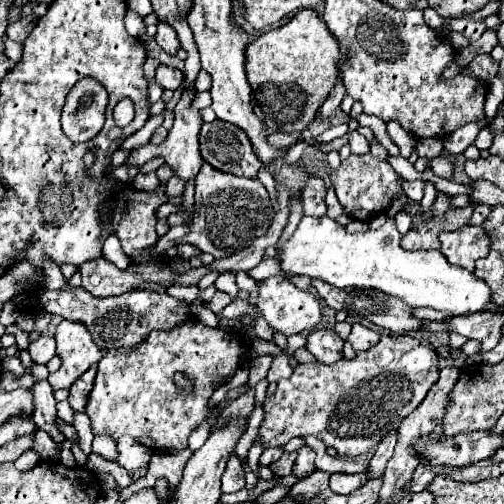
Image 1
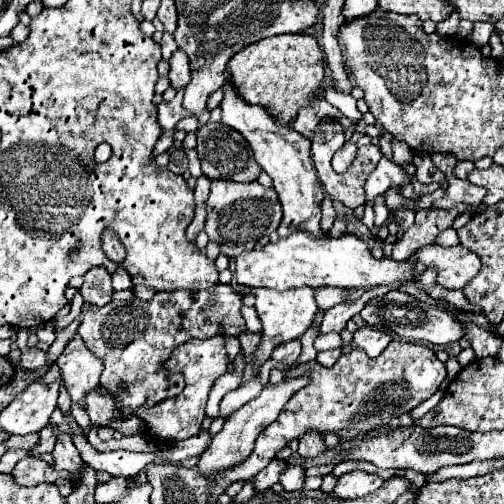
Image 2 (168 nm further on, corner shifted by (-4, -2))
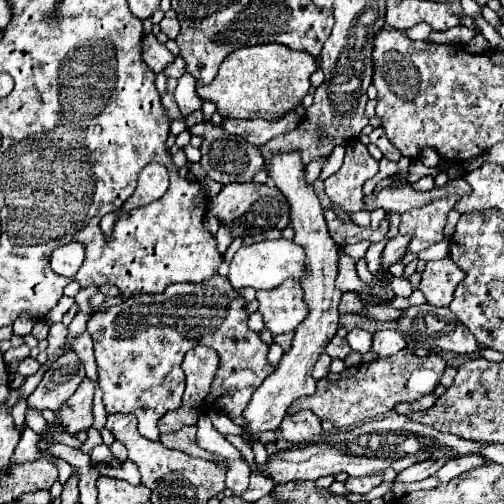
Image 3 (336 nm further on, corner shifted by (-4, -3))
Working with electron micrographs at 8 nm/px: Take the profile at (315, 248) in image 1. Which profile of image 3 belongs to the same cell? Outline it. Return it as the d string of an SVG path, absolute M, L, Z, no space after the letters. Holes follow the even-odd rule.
M276 239L276 241L262 241L262 243L254 243L254 245L242 245L232 263L230 263L230 275L228 281L232 283L234 289L240 287L254 287L264 289L264 291L272 291L276 287L280 287L286 279L294 279L294 281L302 281L306 279L308 269L306 269L306 253L302 247L298 247L294 241L288 239Z

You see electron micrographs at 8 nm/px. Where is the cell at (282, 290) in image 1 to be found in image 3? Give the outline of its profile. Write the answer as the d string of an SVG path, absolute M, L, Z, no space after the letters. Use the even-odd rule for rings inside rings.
M286 281L282 287L276 287L276 291L258 291L256 299L260 303L258 311L264 317L264 327L268 327L272 335L294 331L308 317L300 283Z

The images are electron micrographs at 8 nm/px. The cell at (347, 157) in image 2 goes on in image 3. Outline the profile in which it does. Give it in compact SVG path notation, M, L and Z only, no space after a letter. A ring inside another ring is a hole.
M320 157L320 159L314 159L312 163L308 163L308 167L306 167L306 181L308 183L314 183L314 179L320 175L326 161L328 161L328 157Z

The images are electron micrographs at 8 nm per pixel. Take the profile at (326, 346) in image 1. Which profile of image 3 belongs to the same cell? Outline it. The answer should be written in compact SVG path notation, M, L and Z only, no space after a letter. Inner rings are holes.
M322 353L316 367L314 367L314 379L320 379L320 377L326 377L328 371L330 371L330 363L332 363L332 357L328 353Z

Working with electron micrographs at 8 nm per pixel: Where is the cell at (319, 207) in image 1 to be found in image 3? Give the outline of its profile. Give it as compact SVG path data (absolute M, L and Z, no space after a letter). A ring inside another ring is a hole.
M326 209L324 217L326 217L326 223L328 223L330 237L340 247L350 245L350 243L358 243L362 239L368 239L368 241L376 243L376 241L382 241L386 237L386 233L388 233L388 219L384 219L376 231L372 231L372 229L362 229L362 227L350 223L350 221L342 221L332 209Z

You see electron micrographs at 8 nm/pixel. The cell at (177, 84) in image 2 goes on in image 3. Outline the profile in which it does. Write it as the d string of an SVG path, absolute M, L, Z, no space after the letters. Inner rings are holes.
M188 71L178 79L174 99L176 99L176 103L178 103L178 107L184 115L188 115L192 111L198 111L202 107L202 99L196 95L196 79L190 77Z

